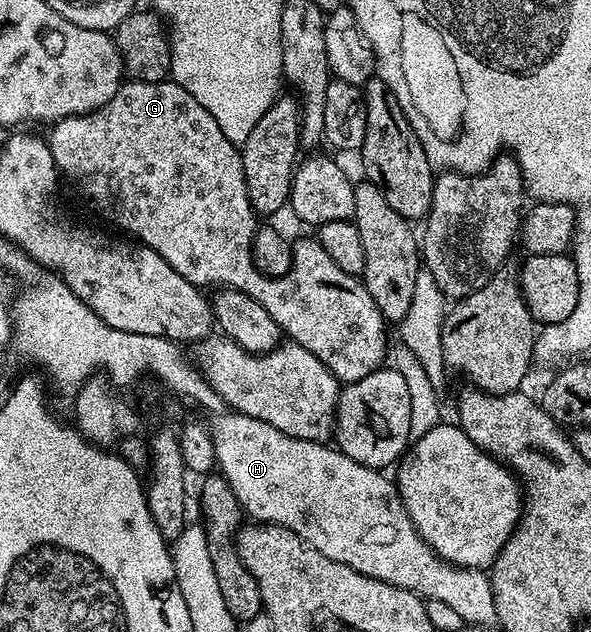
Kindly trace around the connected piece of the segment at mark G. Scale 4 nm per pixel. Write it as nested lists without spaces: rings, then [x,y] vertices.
[[[127,81],[120,86],[119,92],[109,102],[98,107],[96,111],[91,111],[88,115],[70,115],[60,119],[50,128],[50,131],[51,152],[60,176],[64,180],[72,179],[109,218],[116,219],[128,231],[128,233],[126,232],[128,236],[134,237],[147,247],[151,247],[167,264],[173,269],[177,269],[177,273],[181,273],[181,277],[185,277],[200,289],[208,289],[207,287],[212,286],[211,288],[231,287],[234,291],[244,291],[249,298],[257,301],[257,305],[265,305],[265,313],[269,313],[269,317],[273,317],[273,321],[277,321],[280,332],[290,342],[300,343],[305,349],[309,349],[309,353],[313,353],[313,357],[317,357],[317,361],[321,361],[321,365],[325,365],[325,369],[329,369],[329,373],[333,373],[333,377],[338,379],[340,384],[346,385],[353,381],[361,381],[361,377],[369,377],[369,373],[384,366],[386,359],[383,358],[386,355],[388,358],[389,355],[389,347],[387,351],[387,330],[389,330],[387,320],[383,318],[381,309],[377,309],[377,301],[373,301],[373,297],[367,286],[363,284],[362,278],[337,269],[337,265],[333,265],[329,253],[325,253],[325,249],[321,249],[318,238],[311,237],[311,239],[299,240],[296,238],[294,240],[293,265],[289,269],[289,273],[285,273],[282,279],[269,279],[260,273],[257,265],[253,265],[251,246],[255,236],[257,216],[251,210],[251,203],[247,199],[247,186],[243,180],[240,148],[231,143],[229,137],[225,137],[225,133],[221,133],[221,125],[217,125],[217,121],[213,121],[213,117],[209,117],[205,105],[201,105],[201,101],[197,101],[197,97],[193,97],[193,93],[185,93],[185,89],[181,89],[181,85],[177,85],[174,81],[162,83]]]

